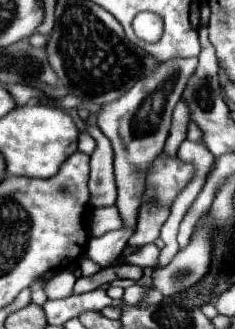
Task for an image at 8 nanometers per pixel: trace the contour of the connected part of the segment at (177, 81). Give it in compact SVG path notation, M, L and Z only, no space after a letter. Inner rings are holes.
M173 58L157 66L157 76L149 76L139 80L131 90L121 94L117 100L107 102L97 112L97 126L111 140L115 152L115 178L117 178L117 208L125 220L125 228L121 232L107 232L101 238L93 238L87 244L87 256L99 264L99 268L107 268L127 246L129 236L133 234L137 222L137 192L141 192L141 180L137 180L135 172L141 172L155 154L159 154L165 146L171 126L171 114L175 104L181 98L181 88L185 88L189 76L197 68L197 58Z

